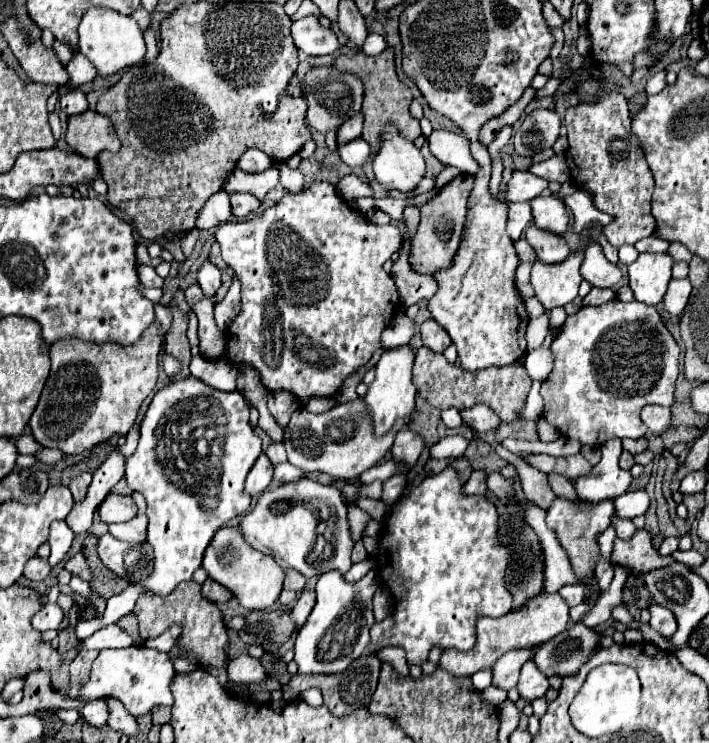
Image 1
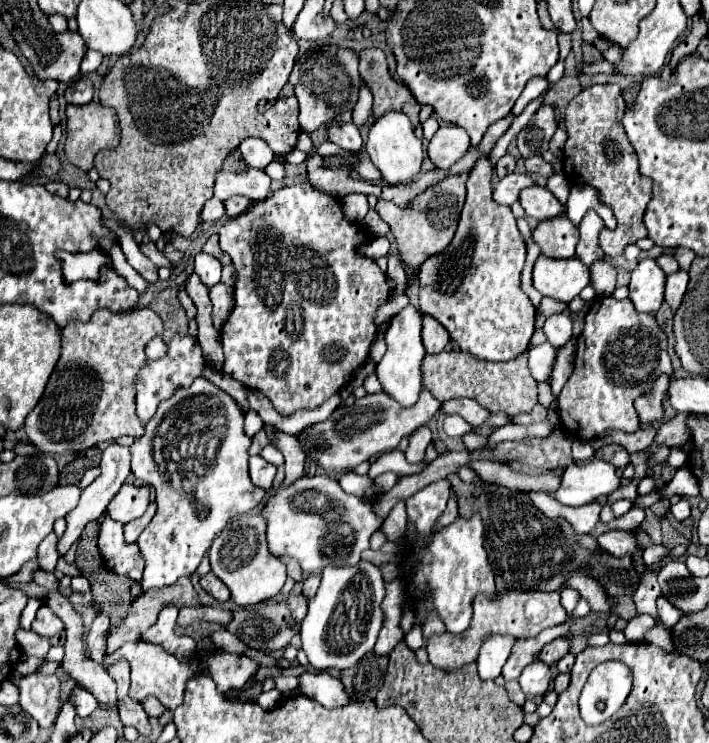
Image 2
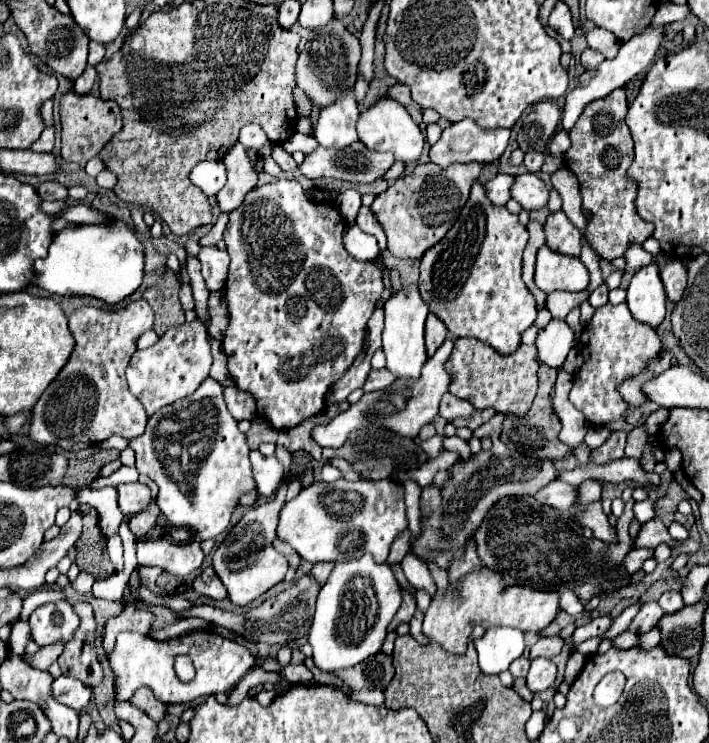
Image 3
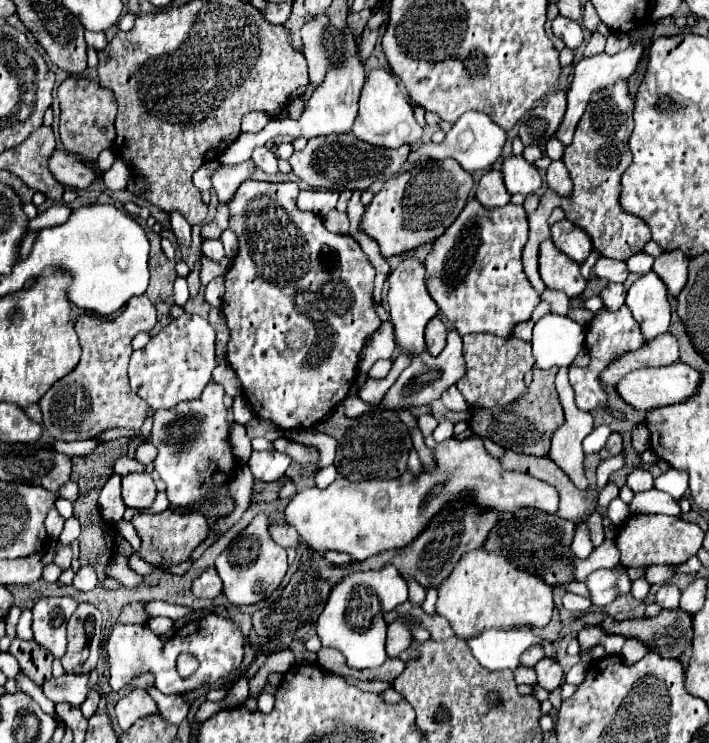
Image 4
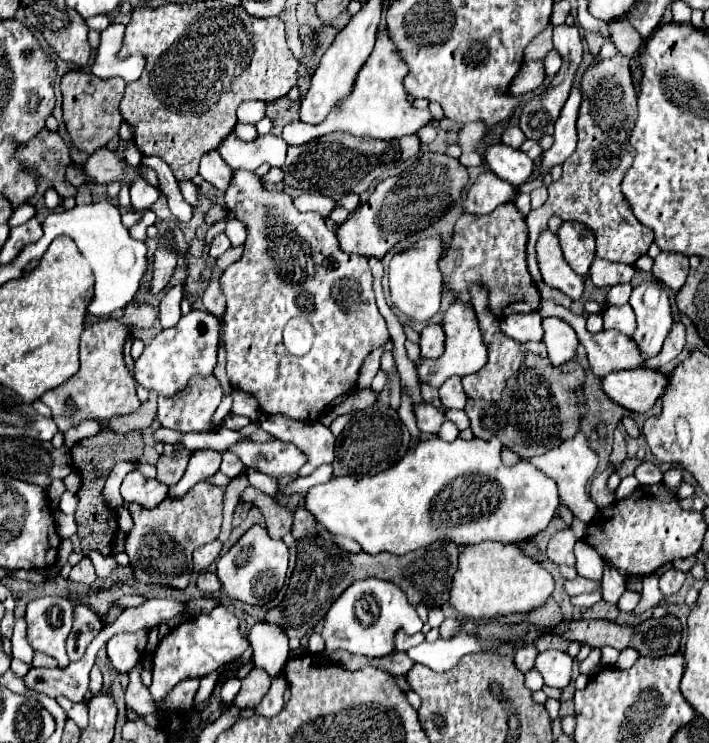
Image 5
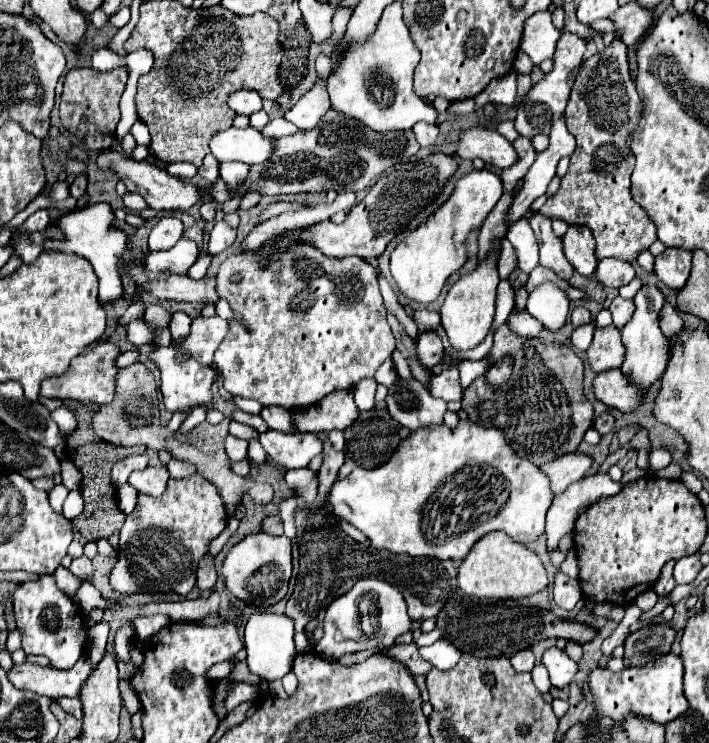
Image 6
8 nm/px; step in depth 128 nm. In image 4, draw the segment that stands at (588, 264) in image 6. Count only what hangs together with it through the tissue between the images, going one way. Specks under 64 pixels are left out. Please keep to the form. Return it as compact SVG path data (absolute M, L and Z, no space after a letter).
M566 218L552 226L552 240L556 242L556 248L572 258L576 264L582 264L592 252L590 236Z

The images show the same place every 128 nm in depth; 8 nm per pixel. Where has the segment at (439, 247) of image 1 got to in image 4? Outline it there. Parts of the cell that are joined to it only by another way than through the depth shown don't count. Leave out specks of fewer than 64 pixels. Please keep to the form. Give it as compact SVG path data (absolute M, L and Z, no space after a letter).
M426 160L384 182L382 190L364 210L360 232L378 242L384 258L414 250L420 244L436 240L458 218L472 184L472 176L456 160Z

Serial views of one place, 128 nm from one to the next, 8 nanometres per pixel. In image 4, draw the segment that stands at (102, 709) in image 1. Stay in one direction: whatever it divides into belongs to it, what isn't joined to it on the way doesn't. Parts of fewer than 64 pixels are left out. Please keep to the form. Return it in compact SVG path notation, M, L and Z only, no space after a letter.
M62 674L58 678L50 678L42 684L42 692L54 704L68 702L72 706L80 706L88 694L88 674Z

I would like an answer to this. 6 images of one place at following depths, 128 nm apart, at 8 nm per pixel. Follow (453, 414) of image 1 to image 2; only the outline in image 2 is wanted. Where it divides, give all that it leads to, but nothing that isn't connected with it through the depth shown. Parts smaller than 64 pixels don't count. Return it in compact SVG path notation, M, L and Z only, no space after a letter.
M446 416L444 418L444 432L448 436L462 436L462 434L466 434L470 430L472 428L460 416Z

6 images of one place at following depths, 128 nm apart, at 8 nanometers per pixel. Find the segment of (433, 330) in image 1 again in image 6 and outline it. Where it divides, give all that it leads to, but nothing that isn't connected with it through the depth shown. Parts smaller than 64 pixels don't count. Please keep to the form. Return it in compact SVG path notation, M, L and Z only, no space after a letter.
M434 332L420 334L420 338L416 342L416 354L424 368L428 368L428 370L436 368L444 358L444 346L442 346L442 340L438 338L438 334L434 334Z

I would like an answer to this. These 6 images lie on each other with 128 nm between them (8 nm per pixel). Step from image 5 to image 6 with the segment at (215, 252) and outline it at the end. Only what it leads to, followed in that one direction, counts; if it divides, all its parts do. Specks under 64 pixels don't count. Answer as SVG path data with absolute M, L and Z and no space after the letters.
M216 220L214 228L208 234L208 250L210 252L224 252L236 240L236 228L230 228L224 220Z

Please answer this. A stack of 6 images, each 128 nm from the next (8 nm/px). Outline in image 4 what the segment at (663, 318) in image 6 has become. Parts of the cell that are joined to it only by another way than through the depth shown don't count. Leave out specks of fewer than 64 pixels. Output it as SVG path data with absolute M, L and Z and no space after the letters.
M662 334L656 340L640 346L638 350L626 352L624 356L618 356L608 364L608 368L602 372L602 382L616 386L628 372L636 368L646 366L668 366L678 360L678 340L674 334Z

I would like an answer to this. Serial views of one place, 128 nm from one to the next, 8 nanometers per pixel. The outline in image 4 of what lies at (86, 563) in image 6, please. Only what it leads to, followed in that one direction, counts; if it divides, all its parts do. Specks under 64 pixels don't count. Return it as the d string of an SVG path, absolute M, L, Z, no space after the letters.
M82 566L76 572L74 580L72 580L72 586L78 588L78 590L84 590L84 592L86 590L92 590L96 584L98 584L98 578L96 578L96 572L94 572L92 566Z

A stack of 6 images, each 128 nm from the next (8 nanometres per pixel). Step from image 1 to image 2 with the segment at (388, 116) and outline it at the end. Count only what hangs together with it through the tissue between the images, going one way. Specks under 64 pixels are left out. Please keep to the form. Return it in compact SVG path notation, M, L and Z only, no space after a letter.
M370 48L360 52L360 76L368 82L374 94L374 118L382 116L388 110L400 110L410 116L414 126L418 124L418 114L422 106L404 84L392 80L382 50Z

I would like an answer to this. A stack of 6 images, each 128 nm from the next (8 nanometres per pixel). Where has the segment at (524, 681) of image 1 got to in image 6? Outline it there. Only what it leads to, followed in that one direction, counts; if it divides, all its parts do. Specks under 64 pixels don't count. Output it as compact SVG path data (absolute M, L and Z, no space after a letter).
M548 648L544 652L542 664L548 668L550 672L550 680L552 686L556 688L566 688L574 682L574 676L578 672L578 662L574 662L564 650L560 648Z

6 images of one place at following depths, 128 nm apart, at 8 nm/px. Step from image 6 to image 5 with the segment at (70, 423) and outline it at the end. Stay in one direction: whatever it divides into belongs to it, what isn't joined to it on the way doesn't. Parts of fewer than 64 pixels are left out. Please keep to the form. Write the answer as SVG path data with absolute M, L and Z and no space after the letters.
M84 420L80 424L74 424L64 432L64 444L70 448L72 444L76 444L76 440L94 436L94 432L98 432L98 430L100 430L100 426L96 424L96 420Z

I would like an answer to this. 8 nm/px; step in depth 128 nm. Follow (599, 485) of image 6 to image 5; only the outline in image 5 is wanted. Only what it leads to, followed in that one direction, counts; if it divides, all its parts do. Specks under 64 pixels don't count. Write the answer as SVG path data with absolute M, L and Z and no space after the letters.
M626 476L622 478L620 486L616 488L616 498L624 498L624 496L630 496L634 490L638 488L638 480L634 476Z

